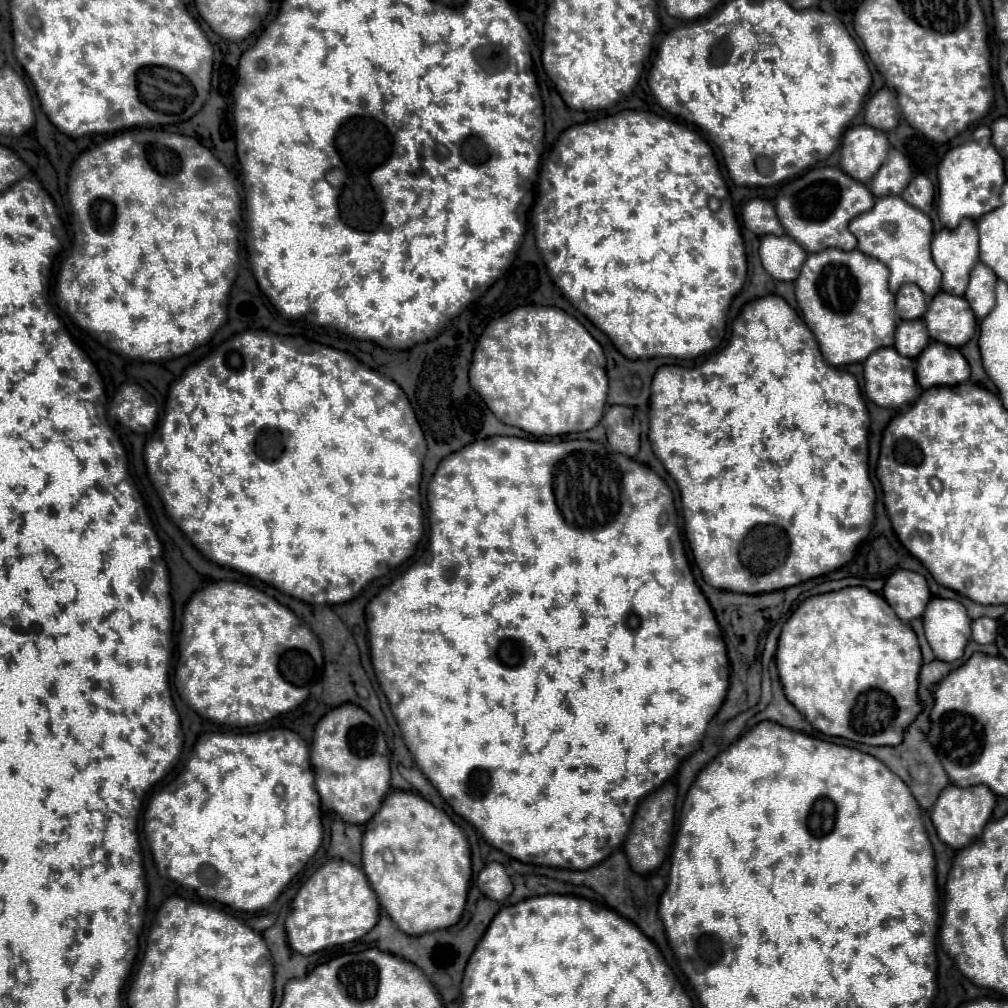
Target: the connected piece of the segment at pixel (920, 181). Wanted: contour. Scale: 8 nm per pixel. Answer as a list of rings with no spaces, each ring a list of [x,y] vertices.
[[[925,175],[913,177],[913,181],[911,181],[911,183],[907,185],[907,189],[901,193],[901,197],[903,197],[909,205],[913,205],[913,207],[917,207],[917,209],[921,209],[921,211],[925,211],[925,213],[931,211],[933,195],[935,195],[933,183],[931,183]]]

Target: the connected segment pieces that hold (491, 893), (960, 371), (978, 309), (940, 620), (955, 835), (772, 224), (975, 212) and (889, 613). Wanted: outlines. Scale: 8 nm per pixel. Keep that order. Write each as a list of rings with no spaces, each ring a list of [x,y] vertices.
[[[497,861],[483,867],[477,877],[477,887],[481,893],[493,901],[505,901],[513,893],[513,883],[505,873],[505,867]]]
[[[929,343],[917,357],[917,381],[923,389],[935,385],[957,385],[969,379],[969,363],[957,347]]]
[[[977,263],[973,267],[965,299],[969,299],[969,305],[973,307],[977,319],[983,319],[995,307],[995,281],[997,275],[989,267],[985,267],[985,263]]]
[[[933,597],[923,613],[925,637],[941,661],[957,661],[971,637],[971,619],[955,599]]]
[[[949,785],[941,791],[939,799],[933,805],[931,811],[931,821],[937,829],[939,839],[953,847],[953,849],[963,849],[965,845],[977,841],[981,837],[981,831],[991,818],[995,807],[995,795],[989,791],[989,787],[985,785],[973,785],[973,787],[957,787],[957,785]]]
[[[753,199],[743,207],[743,225],[753,231],[755,235],[783,235],[785,229],[781,227],[773,203],[765,199]]]
[[[975,141],[963,143],[947,151],[937,169],[938,177],[938,215],[941,223],[949,229],[957,227],[961,219],[969,217],[977,221],[985,211],[997,207],[1001,185],[1005,183],[1003,157],[993,145],[981,147]]]
[[[845,587],[845,589],[839,589],[839,591],[821,593],[821,595],[805,599],[795,609],[795,613],[789,617],[789,621],[783,625],[775,661],[777,661],[777,669],[779,669],[779,675],[781,675],[781,683],[783,683],[783,691],[785,691],[787,699],[797,707],[799,713],[805,715],[805,719],[817,731],[821,731],[825,735],[845,737],[845,739],[851,739],[851,741],[857,741],[857,743],[867,743],[867,745],[899,745],[901,739],[903,739],[905,727],[921,711],[921,703],[917,701],[917,675],[919,675],[919,667],[921,667],[923,659],[921,659],[917,635],[907,623],[903,625],[901,619],[897,619],[895,611],[889,607],[889,603],[885,603],[884,597],[881,597],[879,593],[869,591],[867,587]]]

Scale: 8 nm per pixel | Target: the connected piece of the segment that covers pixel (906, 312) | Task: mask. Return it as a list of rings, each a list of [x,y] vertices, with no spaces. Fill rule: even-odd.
[[[903,285],[897,293],[897,317],[899,319],[921,319],[927,307],[927,299],[917,285]]]

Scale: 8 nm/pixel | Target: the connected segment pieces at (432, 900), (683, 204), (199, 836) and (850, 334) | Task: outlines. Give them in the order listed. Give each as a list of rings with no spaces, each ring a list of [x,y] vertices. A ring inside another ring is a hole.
[[[393,789],[381,809],[365,825],[363,835],[363,871],[379,899],[379,905],[407,935],[423,935],[437,929],[449,929],[459,923],[467,901],[467,887],[471,879],[471,853],[463,831],[451,817],[433,807],[427,799],[411,791]]]
[[[625,109],[561,133],[539,173],[539,197],[531,223],[559,291],[605,331],[625,357],[693,359],[721,343],[729,303],[747,277],[743,237],[725,199],[727,187],[715,155],[697,131],[651,111]],[[713,195],[721,201],[719,211],[707,207]]]
[[[283,727],[277,729],[265,729],[257,733],[203,733],[195,743],[191,759],[185,767],[185,771],[171,781],[167,787],[163,787],[159,793],[155,793],[145,809],[143,815],[143,829],[157,865],[157,871],[161,877],[173,879],[185,889],[195,891],[203,899],[211,899],[215,903],[229,905],[231,909],[239,911],[257,912],[267,909],[283,891],[283,887],[305,867],[305,863],[315,855],[323,841],[323,827],[321,827],[321,803],[319,795],[313,785],[313,773],[309,763],[309,747],[305,741]]]
[[[825,249],[821,253],[809,253],[797,279],[795,295],[803,321],[817,337],[819,349],[829,365],[839,367],[865,361],[877,347],[893,345],[897,317],[887,279],[887,265],[867,257],[859,249]]]

